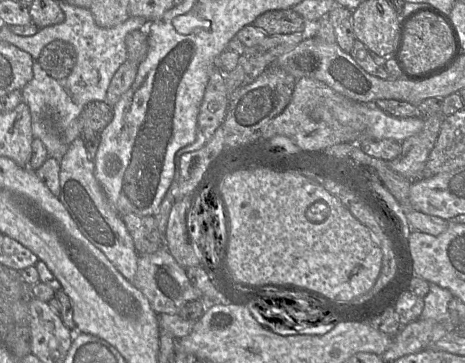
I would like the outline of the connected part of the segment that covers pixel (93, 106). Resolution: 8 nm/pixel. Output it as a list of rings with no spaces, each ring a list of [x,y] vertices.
[[[90,101],[82,109],[78,118],[83,126],[80,137],[83,139],[90,159],[94,162],[101,134],[114,116],[113,107],[105,101]]]

